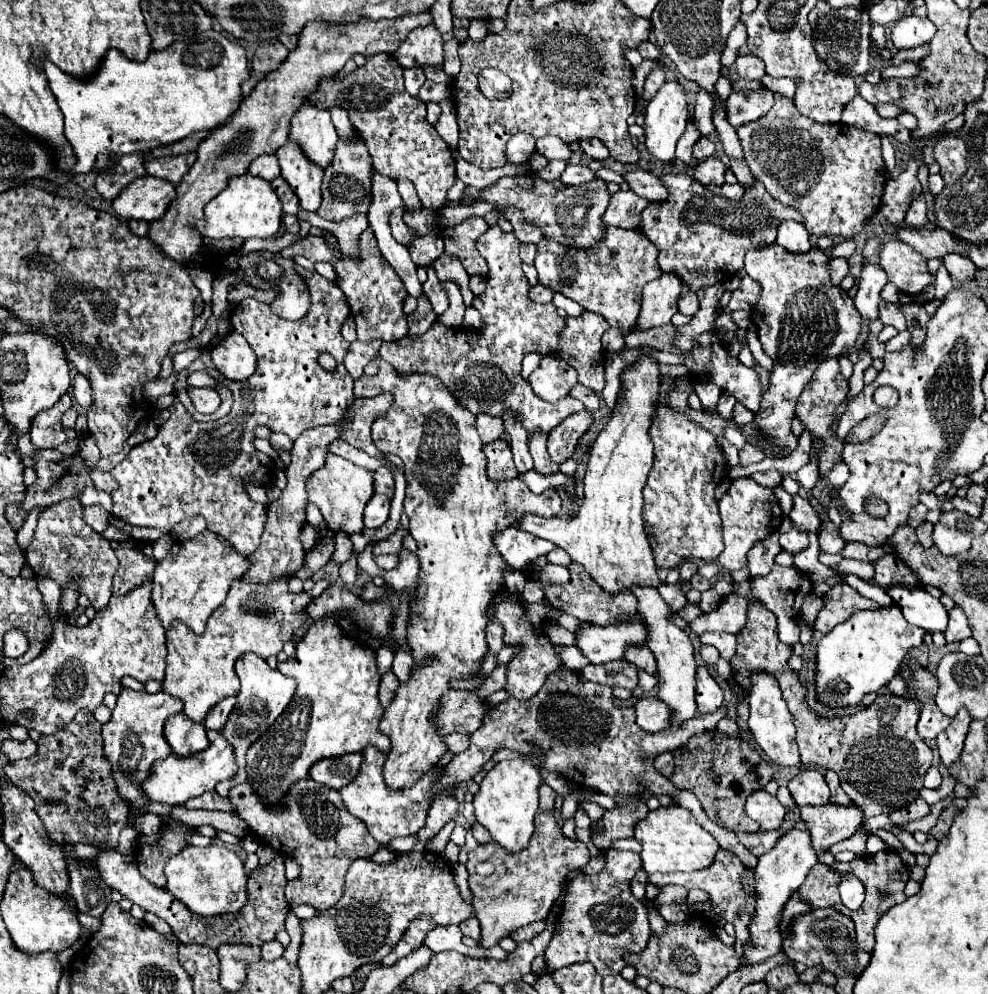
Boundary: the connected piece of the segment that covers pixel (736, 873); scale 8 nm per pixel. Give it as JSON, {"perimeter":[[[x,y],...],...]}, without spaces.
{"perimeter":[[[720,849],[716,853],[716,859],[714,863],[704,869],[704,871],[694,871],[694,873],[670,873],[670,875],[664,875],[664,873],[654,873],[654,875],[648,875],[648,881],[664,887],[664,885],[680,885],[684,889],[704,889],[708,895],[710,895],[710,903],[712,903],[712,909],[716,915],[720,915],[722,919],[734,923],[736,927],[736,955],[742,957],[742,945],[748,941],[750,933],[746,929],[746,925],[750,923],[750,917],[754,915],[754,895],[748,895],[744,893],[742,885],[740,885],[740,873],[744,871],[744,865],[740,863],[740,859],[736,855],[732,855],[730,851],[724,851]]]}

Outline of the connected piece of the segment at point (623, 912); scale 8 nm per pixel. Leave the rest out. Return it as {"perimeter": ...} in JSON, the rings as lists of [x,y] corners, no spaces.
{"perimeter":[[[608,851],[608,865],[604,871],[596,875],[576,875],[570,883],[570,887],[564,893],[564,905],[562,913],[558,917],[558,925],[554,927],[554,937],[550,939],[550,945],[544,953],[544,973],[554,973],[560,967],[588,961],[596,967],[596,971],[606,975],[618,975],[624,969],[624,953],[640,953],[646,947],[646,941],[650,939],[650,923],[648,923],[648,911],[642,905],[642,901],[634,899],[630,893],[630,879],[640,867],[640,855],[632,851]]]}

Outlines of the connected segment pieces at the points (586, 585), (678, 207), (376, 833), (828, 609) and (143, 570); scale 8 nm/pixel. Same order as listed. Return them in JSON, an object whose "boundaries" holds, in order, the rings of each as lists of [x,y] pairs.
{"boundaries":[[[[570,563],[568,565],[570,571],[570,581],[562,583],[562,585],[548,585],[544,589],[544,599],[550,603],[550,607],[564,611],[580,621],[588,621],[588,623],[596,623],[596,625],[612,625],[612,623],[630,623],[630,621],[622,621],[622,617],[632,617],[636,613],[636,597],[632,593],[606,593],[588,573],[586,569],[582,569],[582,565],[578,563]]],[[[686,173],[662,175],[662,181],[668,187],[670,197],[664,205],[648,205],[644,209],[640,231],[658,247],[662,271],[678,273],[684,285],[694,293],[702,287],[724,283],[732,275],[740,273],[744,269],[746,251],[772,245],[776,241],[774,220],[803,221],[794,207],[784,206],[766,195],[760,181],[746,187],[740,201],[708,193],[704,185]]],[[[368,745],[366,751],[362,751],[362,769],[358,771],[358,777],[354,777],[354,781],[350,781],[350,785],[344,785],[340,789],[340,795],[344,799],[346,809],[358,817],[360,821],[366,823],[368,833],[380,843],[388,843],[394,837],[408,837],[418,833],[424,827],[426,821],[426,813],[430,807],[430,799],[432,799],[432,785],[434,781],[442,775],[440,765],[434,765],[434,769],[430,769],[430,773],[426,773],[426,777],[418,779],[416,785],[412,785],[410,789],[390,789],[384,779],[382,779],[382,767],[386,761],[386,755],[380,749],[374,749],[374,745]]],[[[838,583],[832,589],[828,589],[822,595],[822,599],[824,599],[824,607],[818,613],[818,619],[814,623],[814,629],[822,635],[832,631],[838,625],[838,621],[850,619],[856,611],[878,609],[876,601],[862,597],[856,589],[852,589],[846,583]]],[[[140,541],[140,549],[132,549],[132,543],[126,543],[124,555],[120,559],[118,573],[114,575],[114,595],[122,595],[142,585],[144,577],[154,573],[156,559],[152,557],[152,547],[146,541]]]]}

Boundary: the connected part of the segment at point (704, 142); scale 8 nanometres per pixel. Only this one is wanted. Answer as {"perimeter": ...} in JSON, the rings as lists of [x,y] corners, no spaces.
{"perimeter":[[[700,137],[698,143],[694,145],[694,159],[704,161],[704,159],[708,159],[712,155],[714,155],[714,141],[710,141],[708,137]]]}

